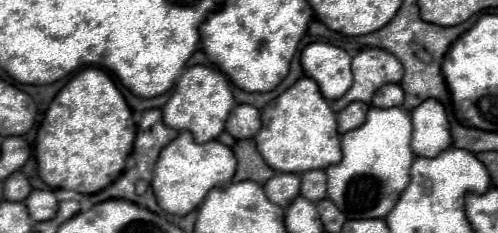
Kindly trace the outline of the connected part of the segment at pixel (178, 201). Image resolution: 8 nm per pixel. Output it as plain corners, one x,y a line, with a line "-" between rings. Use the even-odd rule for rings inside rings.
180,131
178,137
160,151
160,157
154,167
152,191
156,195
158,205
166,213
188,215
190,211
200,207
210,189
228,185
234,177
234,171
236,171
236,157
230,147
222,145
220,141
208,141
200,145
192,139
192,133

